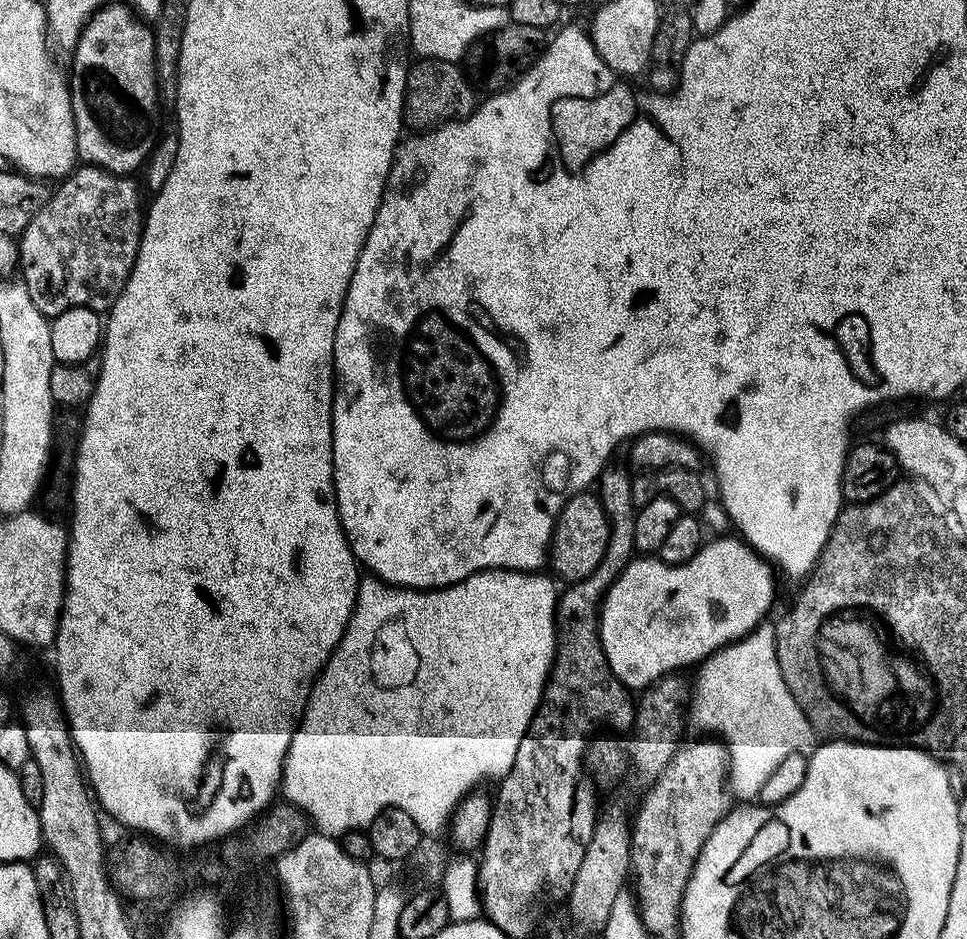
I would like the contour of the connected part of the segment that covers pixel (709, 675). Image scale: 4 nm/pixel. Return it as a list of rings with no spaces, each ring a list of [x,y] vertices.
[[[761,622],[753,632],[743,636],[741,640],[733,640],[719,652],[707,657],[699,665],[700,673],[696,676],[696,685],[693,683],[690,688],[690,703],[686,708],[687,719],[691,727],[693,724],[704,731],[701,733],[719,738],[727,748],[728,790],[740,802],[755,801],[762,790],[762,782],[770,778],[770,773],[781,764],[782,758],[790,758],[790,754],[807,749],[808,739],[813,739],[814,736],[798,702],[794,702],[790,690],[786,690],[786,682],[774,678],[775,658],[775,627],[771,623]]]

